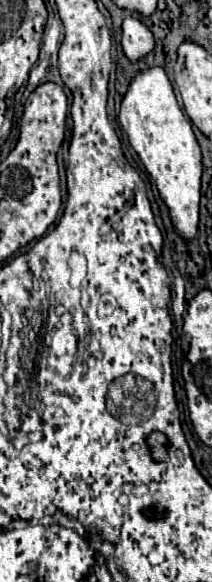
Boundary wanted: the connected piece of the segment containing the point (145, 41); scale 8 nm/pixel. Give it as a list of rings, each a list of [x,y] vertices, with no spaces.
[[[127,16],[123,20],[123,40],[121,40],[123,52],[131,62],[139,62],[143,60],[153,48],[155,48],[155,40],[151,30],[137,18]]]

